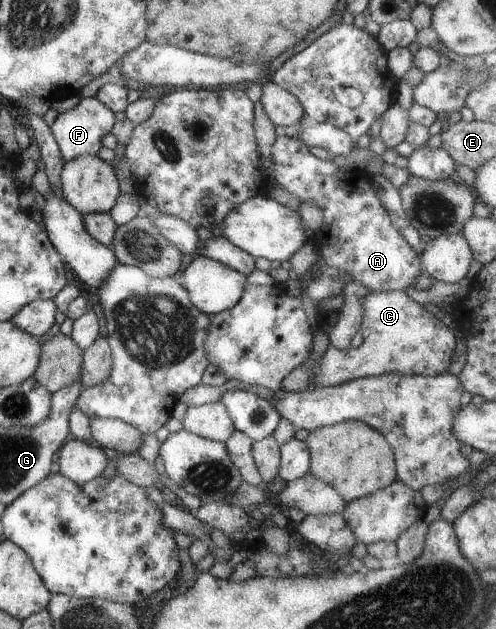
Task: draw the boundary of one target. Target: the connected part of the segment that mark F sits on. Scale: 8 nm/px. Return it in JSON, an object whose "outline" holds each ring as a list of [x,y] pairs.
{"outline":[[[86,97],[68,112],[59,114],[50,126],[50,132],[54,135],[60,150],[60,156],[64,162],[70,162],[80,156],[96,156],[102,148],[102,137],[111,132],[114,123],[117,121],[112,112],[103,102],[96,100],[96,97]]]}

